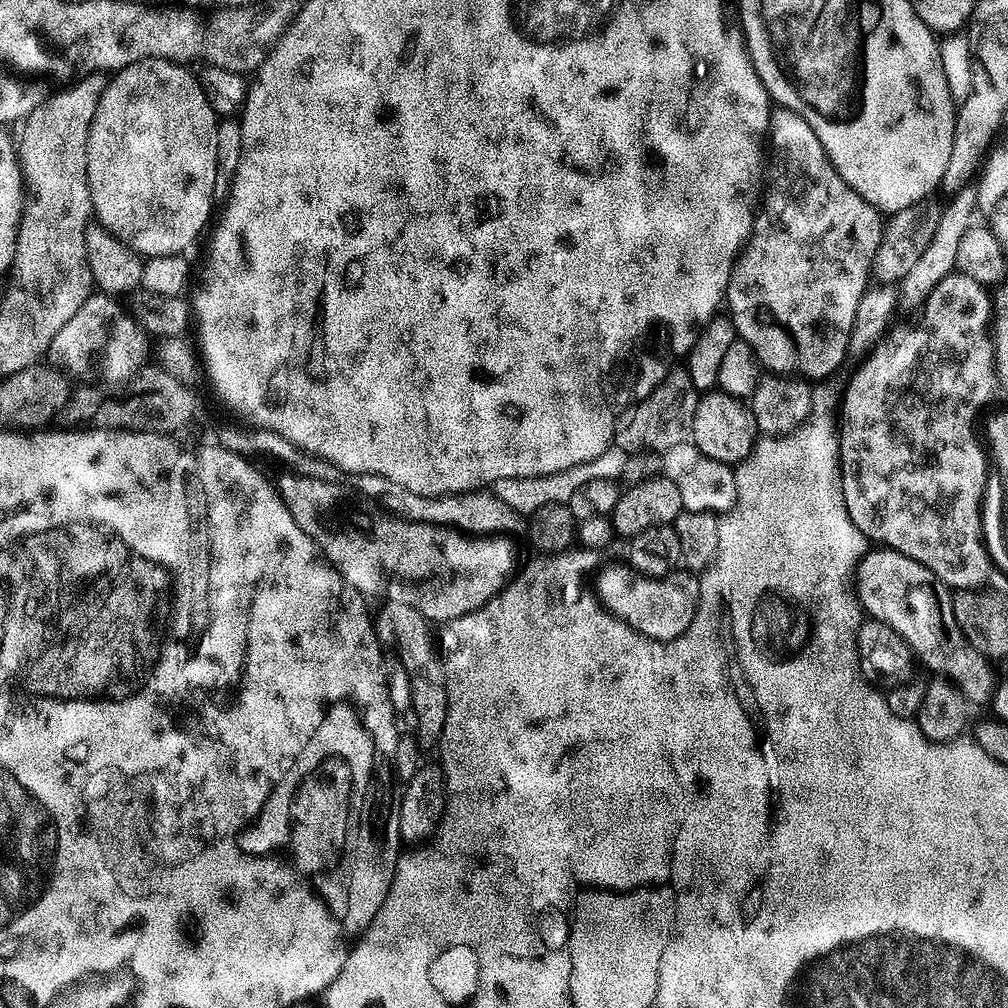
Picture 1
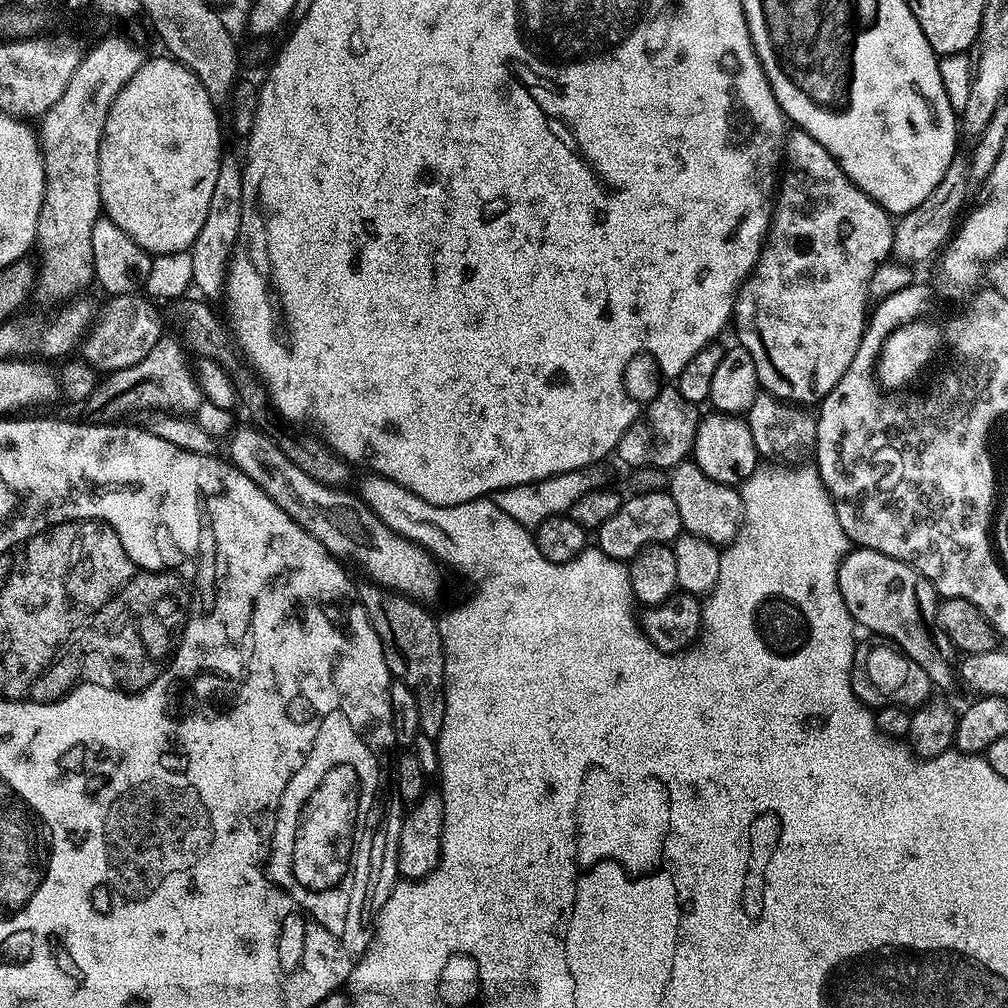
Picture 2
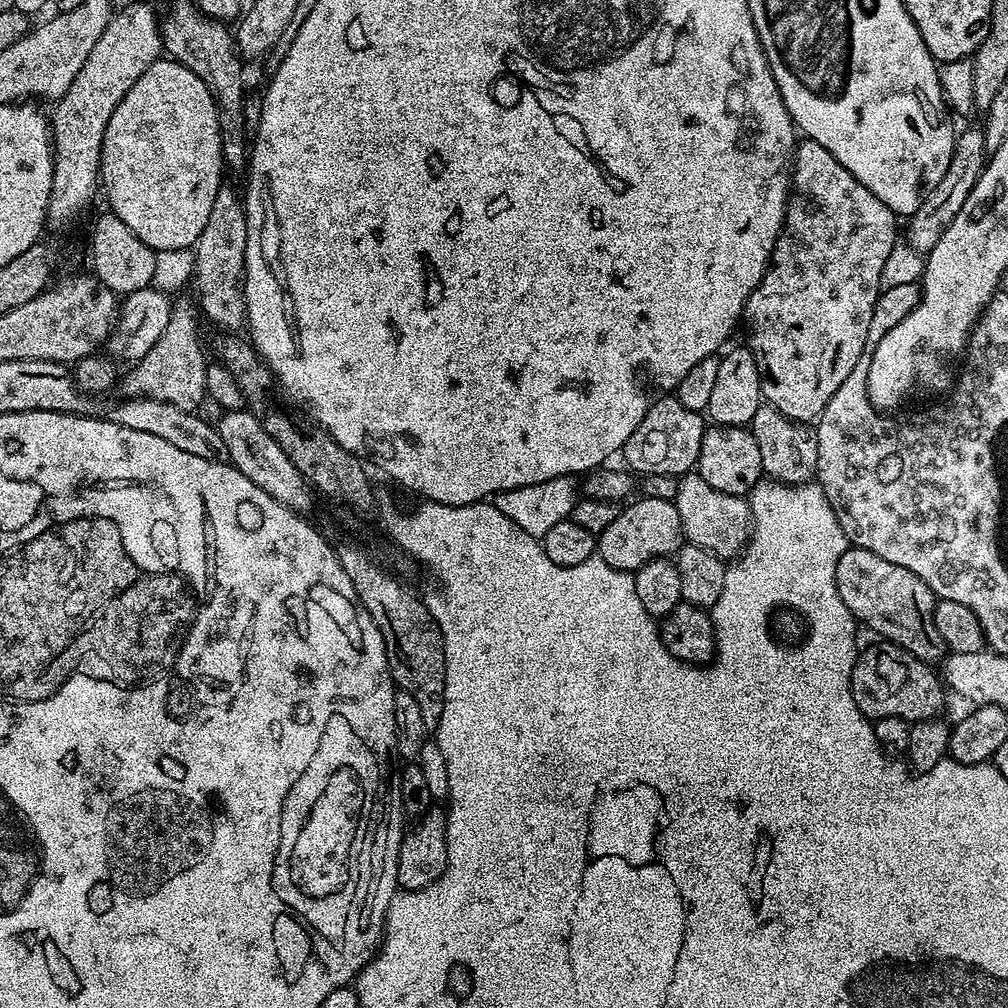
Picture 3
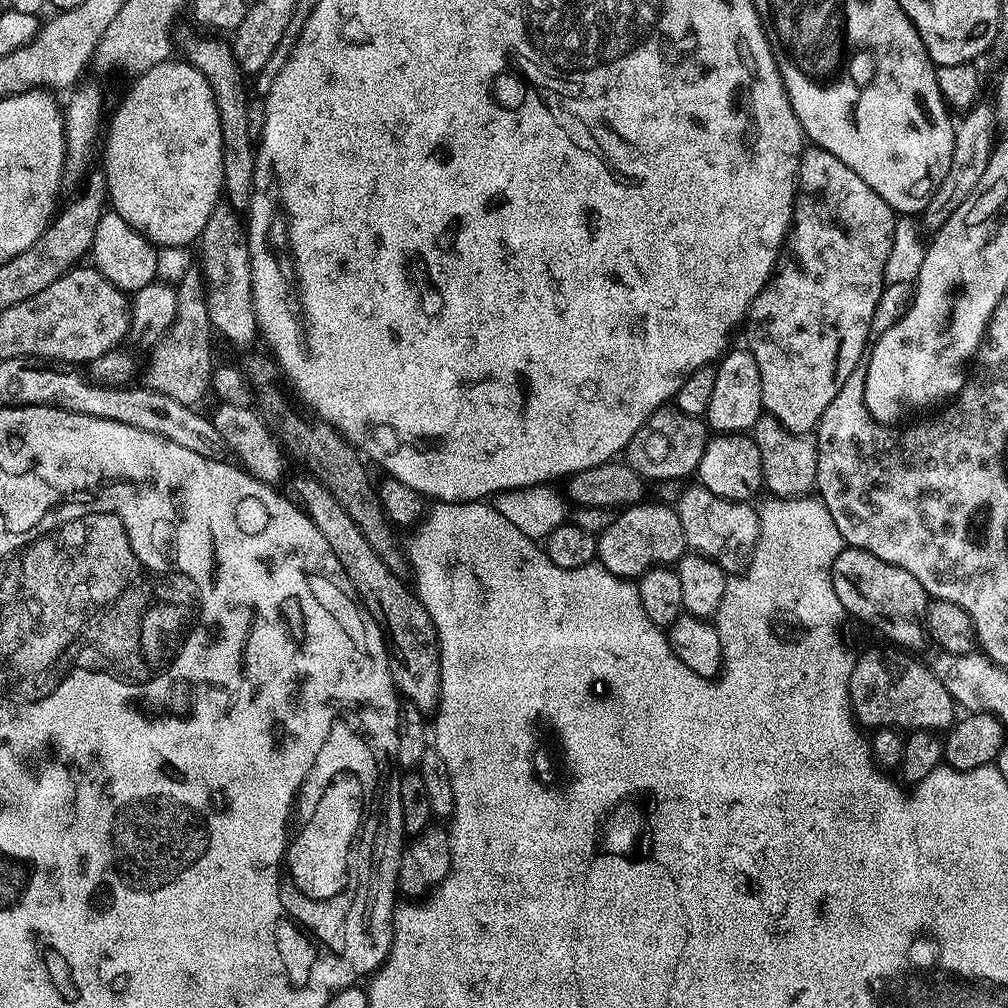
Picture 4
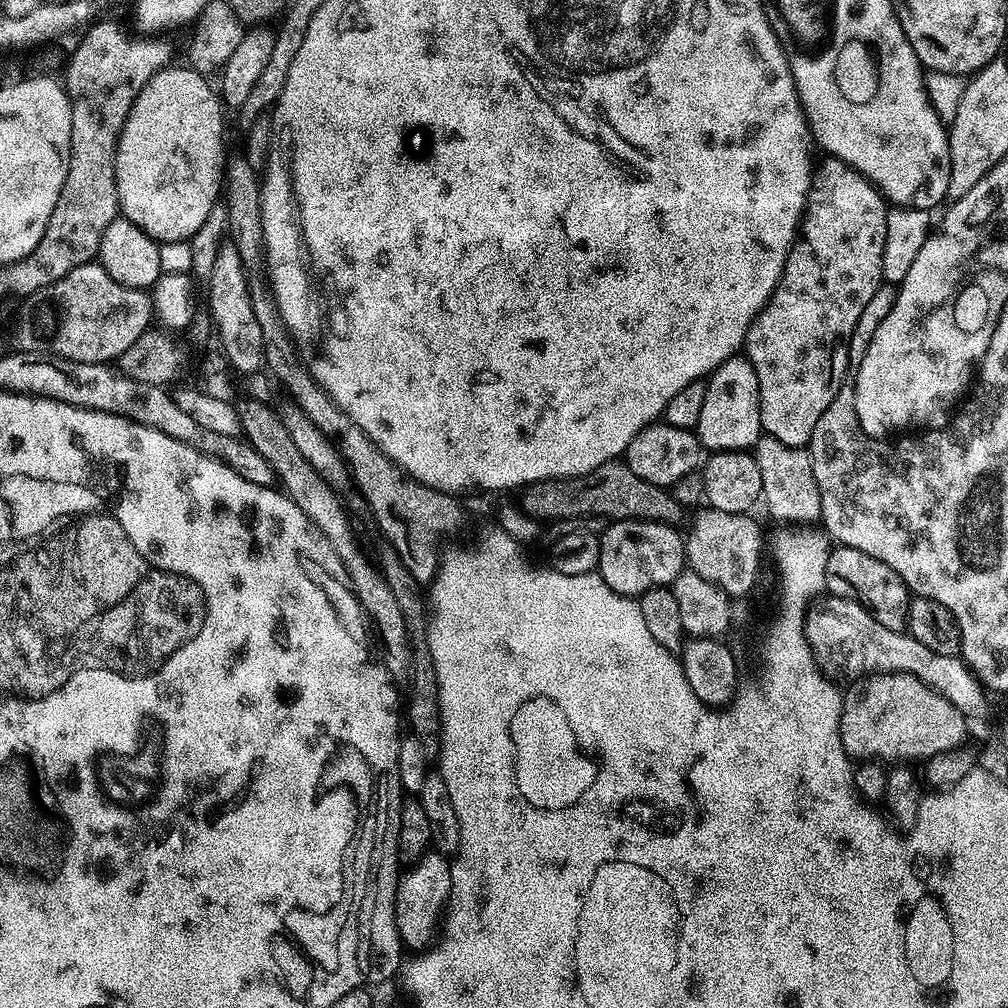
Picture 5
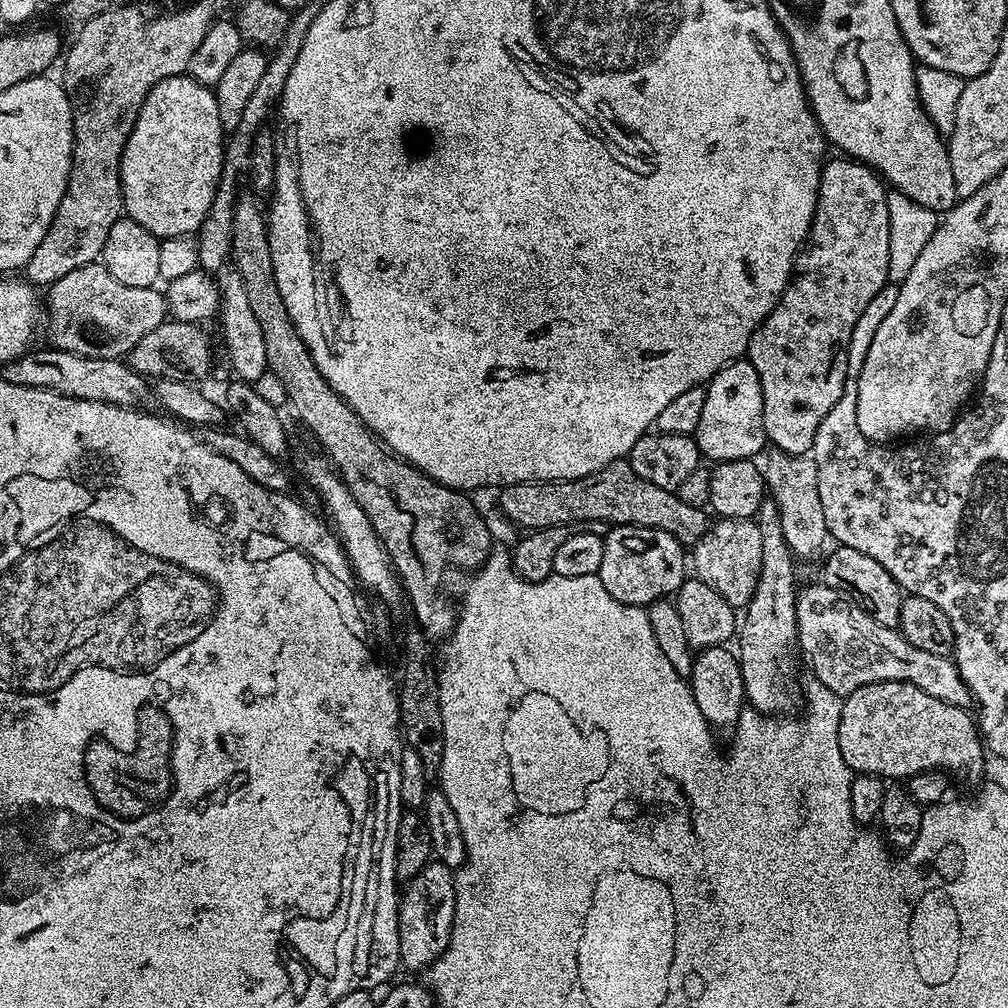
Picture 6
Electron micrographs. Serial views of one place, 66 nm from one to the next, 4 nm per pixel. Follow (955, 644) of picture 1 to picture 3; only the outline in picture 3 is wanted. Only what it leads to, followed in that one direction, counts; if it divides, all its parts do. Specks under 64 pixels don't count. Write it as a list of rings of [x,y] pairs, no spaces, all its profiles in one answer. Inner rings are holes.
[[[852,546],[842,554],[842,558],[838,558],[836,585],[852,617],[863,627],[865,624],[873,628],[880,635],[877,637],[896,644],[925,662],[943,661],[946,649],[932,617],[937,597],[933,596],[926,582],[918,578],[918,574],[894,566],[894,562],[886,562],[886,558],[878,558],[878,554],[870,550]]]

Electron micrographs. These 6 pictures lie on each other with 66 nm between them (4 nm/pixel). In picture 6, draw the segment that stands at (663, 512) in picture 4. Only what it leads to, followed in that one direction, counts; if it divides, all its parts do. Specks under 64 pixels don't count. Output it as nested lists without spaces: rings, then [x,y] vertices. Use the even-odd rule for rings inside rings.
[[[633,524],[612,526],[604,536],[602,566],[598,573],[602,586],[618,602],[647,606],[661,598],[671,597],[684,585],[686,548],[666,530],[643,528]]]

